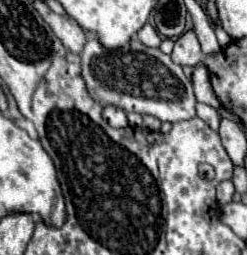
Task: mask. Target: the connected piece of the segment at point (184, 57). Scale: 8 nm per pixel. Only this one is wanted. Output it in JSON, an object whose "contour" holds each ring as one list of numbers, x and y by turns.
{"contour":[[186,30,184,36,178,36,174,40,172,60,180,66,196,66,204,60,204,54,200,50,200,42,198,42,194,30]]}

